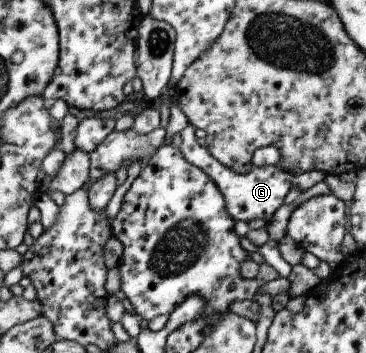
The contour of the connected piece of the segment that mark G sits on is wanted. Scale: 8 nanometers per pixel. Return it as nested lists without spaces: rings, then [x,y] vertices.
[[[187,125],[185,130],[180,132],[181,152],[185,156],[187,162],[191,162],[200,168],[215,182],[215,186],[219,188],[219,192],[225,198],[225,208],[231,214],[233,220],[257,220],[263,218],[267,220],[267,224],[271,222],[273,214],[279,210],[285,200],[285,196],[296,187],[300,192],[305,192],[317,183],[325,179],[325,174],[319,170],[311,170],[311,172],[303,172],[303,174],[293,175],[290,171],[280,169],[278,166],[261,166],[253,167],[245,174],[233,172],[231,168],[223,166],[210,152],[206,145],[202,142],[202,136],[199,131],[191,125]]]

